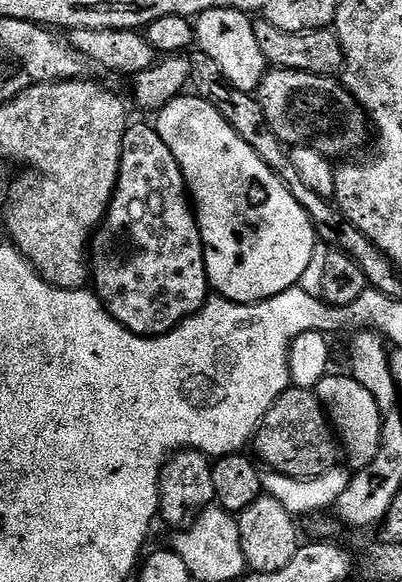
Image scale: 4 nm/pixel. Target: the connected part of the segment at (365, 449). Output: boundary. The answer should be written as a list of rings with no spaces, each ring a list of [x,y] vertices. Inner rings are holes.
[[[351,375],[323,377],[315,387],[315,395],[324,407],[328,420],[339,440],[343,460],[349,470],[364,469],[374,463],[374,455],[378,455],[380,446],[380,422],[382,410],[374,403],[374,395],[362,387]]]

